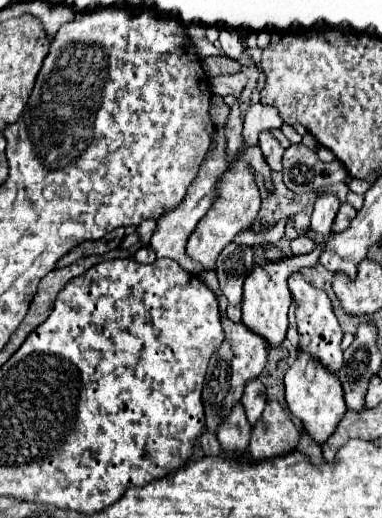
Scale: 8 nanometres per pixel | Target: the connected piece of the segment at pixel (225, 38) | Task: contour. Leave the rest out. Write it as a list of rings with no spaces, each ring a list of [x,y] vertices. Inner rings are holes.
[[[221,29],[221,35],[219,35],[219,43],[221,43],[221,49],[227,57],[231,59],[237,59],[243,51],[243,39],[237,31],[231,31],[231,29]]]

